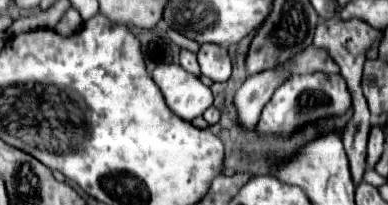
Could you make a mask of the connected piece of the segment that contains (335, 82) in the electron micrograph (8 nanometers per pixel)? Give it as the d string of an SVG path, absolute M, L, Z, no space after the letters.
M321 72L305 74L305 76L291 76L281 88L275 90L273 98L265 104L257 130L263 134L281 134L289 136L297 130L297 126L315 122L319 118L343 114L351 106L351 94L347 90L345 80L339 74L325 76Z

